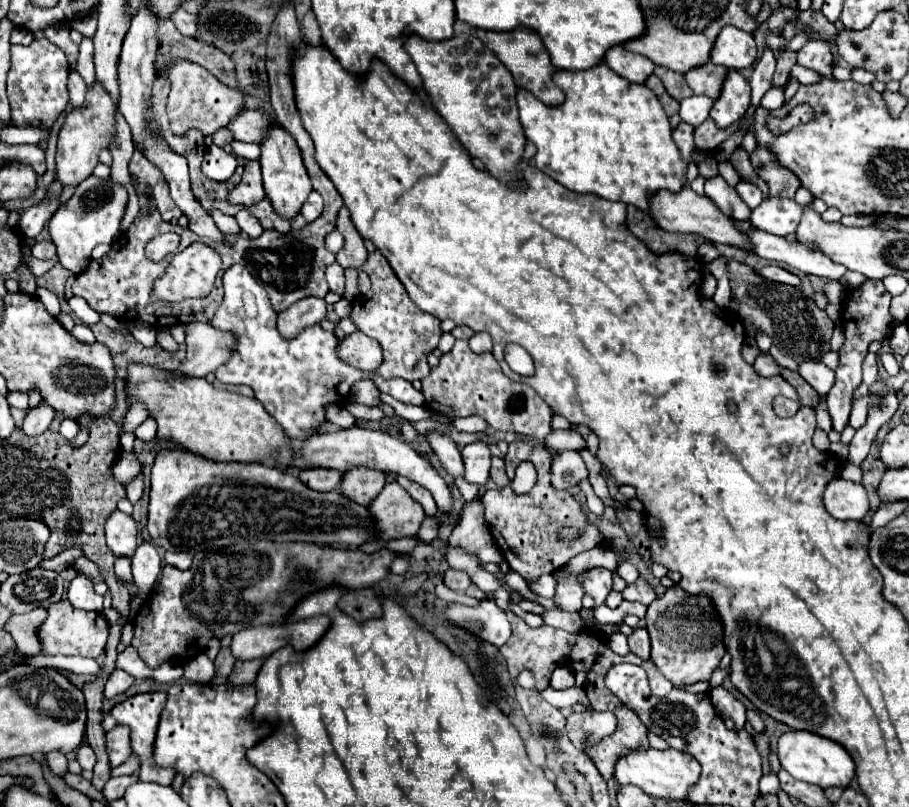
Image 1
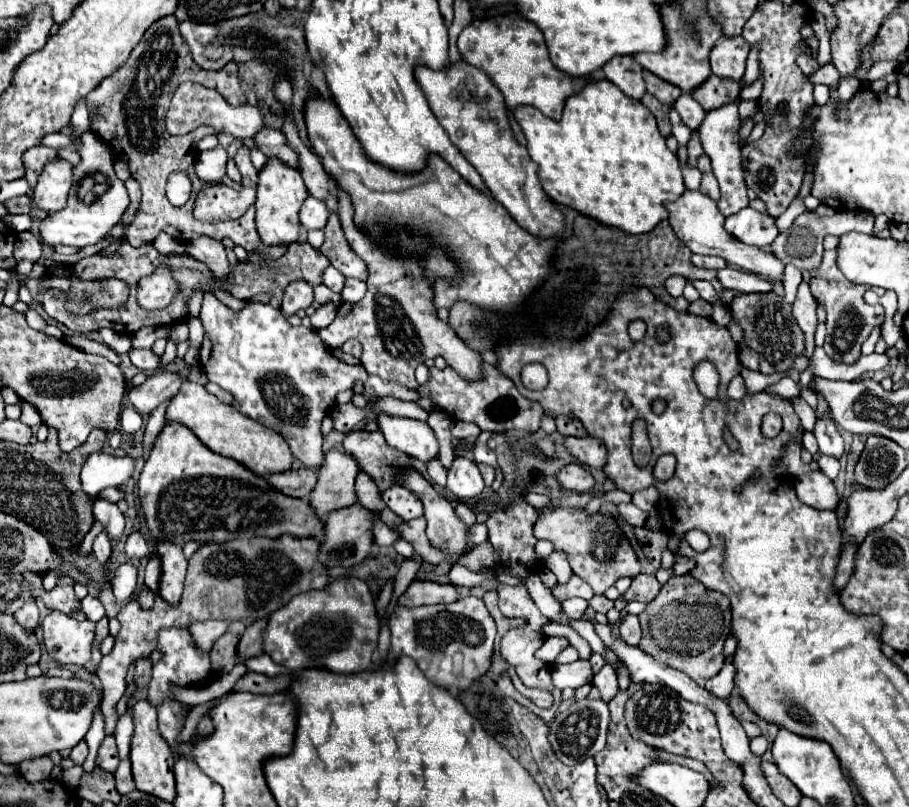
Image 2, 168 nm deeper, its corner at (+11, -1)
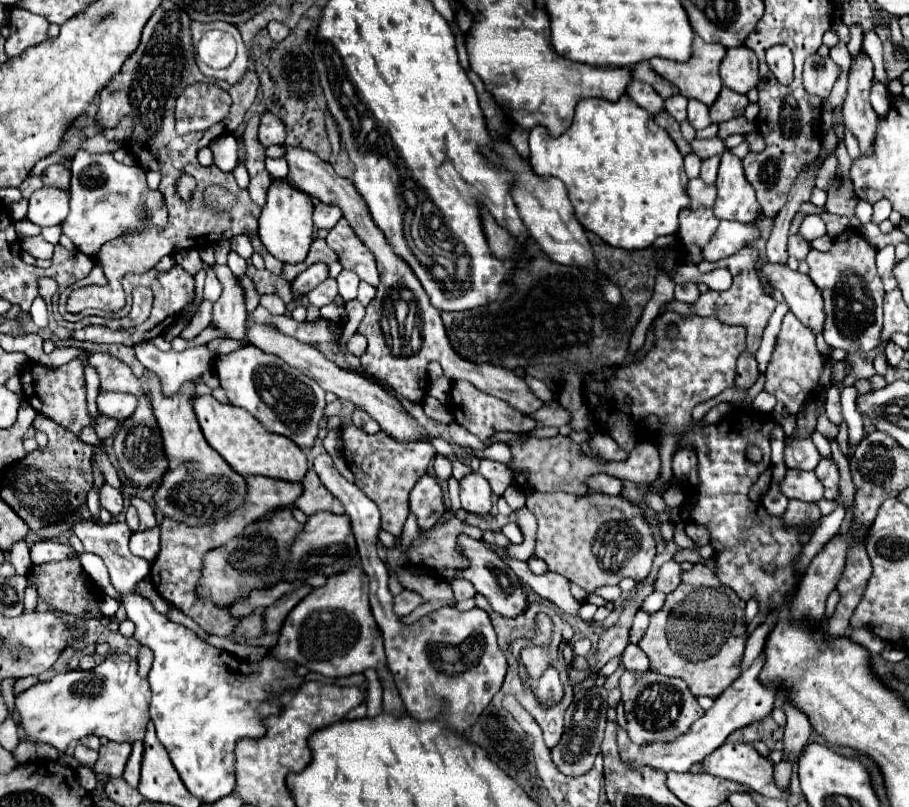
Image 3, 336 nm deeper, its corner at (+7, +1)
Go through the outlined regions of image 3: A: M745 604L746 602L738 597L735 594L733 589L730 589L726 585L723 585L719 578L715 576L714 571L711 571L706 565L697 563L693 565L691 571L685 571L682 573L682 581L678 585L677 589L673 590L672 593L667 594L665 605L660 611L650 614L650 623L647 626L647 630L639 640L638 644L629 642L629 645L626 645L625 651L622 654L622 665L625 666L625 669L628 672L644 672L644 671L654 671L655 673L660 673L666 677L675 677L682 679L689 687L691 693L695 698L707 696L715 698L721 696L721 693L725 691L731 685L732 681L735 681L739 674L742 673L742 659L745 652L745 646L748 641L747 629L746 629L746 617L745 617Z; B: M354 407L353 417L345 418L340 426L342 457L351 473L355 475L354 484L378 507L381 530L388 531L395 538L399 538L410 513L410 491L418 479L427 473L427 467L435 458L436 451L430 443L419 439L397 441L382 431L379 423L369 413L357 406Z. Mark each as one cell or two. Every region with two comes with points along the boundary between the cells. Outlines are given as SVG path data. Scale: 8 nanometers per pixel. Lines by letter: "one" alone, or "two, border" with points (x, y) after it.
A: two, border (638, 644), (648, 658), (650, 670)
B: two, border (350, 418), (359, 428), (367, 433), (374, 433), (380, 430)

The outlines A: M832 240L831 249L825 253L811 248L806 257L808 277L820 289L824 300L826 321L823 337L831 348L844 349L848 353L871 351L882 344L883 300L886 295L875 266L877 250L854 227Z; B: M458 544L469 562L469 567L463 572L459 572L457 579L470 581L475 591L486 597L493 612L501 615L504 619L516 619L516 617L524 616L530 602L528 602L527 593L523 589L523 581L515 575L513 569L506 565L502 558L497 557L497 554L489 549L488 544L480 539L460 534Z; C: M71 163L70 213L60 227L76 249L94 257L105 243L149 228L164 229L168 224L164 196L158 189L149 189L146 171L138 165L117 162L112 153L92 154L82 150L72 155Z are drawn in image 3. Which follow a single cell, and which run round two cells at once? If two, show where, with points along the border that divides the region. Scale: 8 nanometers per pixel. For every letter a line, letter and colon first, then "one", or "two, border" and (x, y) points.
A: one
B: one
C: one

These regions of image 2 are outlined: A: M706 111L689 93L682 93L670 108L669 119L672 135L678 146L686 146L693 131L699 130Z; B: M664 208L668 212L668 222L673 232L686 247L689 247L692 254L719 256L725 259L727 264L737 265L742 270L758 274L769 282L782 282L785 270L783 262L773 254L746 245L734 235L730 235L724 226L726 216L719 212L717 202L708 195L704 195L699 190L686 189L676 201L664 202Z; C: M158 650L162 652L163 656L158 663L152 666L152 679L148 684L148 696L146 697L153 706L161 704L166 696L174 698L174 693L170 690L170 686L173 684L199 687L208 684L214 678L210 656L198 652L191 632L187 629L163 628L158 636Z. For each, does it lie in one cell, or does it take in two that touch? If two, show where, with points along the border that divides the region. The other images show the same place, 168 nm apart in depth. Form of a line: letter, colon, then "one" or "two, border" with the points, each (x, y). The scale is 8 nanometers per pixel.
A: two, border (671, 107), (681, 119), (693, 130)
B: one
C: one

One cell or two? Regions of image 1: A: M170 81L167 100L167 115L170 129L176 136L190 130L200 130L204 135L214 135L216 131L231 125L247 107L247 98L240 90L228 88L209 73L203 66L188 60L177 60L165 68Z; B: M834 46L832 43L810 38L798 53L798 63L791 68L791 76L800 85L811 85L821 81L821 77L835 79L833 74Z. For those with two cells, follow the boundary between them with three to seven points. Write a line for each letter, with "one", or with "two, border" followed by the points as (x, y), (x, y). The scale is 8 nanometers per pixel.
A: one
B: two, border (797, 65), (815, 70), (821, 76)

